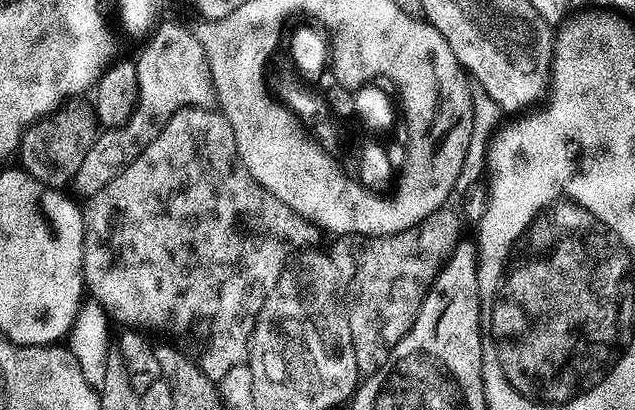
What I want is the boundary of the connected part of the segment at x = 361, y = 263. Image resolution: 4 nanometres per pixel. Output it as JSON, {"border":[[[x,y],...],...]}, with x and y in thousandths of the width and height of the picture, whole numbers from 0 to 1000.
{"border":[[[699,502],[644,561],[611,576],[537,576],[518,607],[524,649],[531,649],[550,805],[556,815],[562,902],[573,920],[606,893],[619,844],[644,815],[672,710],[723,595],[723,537],[726,527],[718,510]]]}

